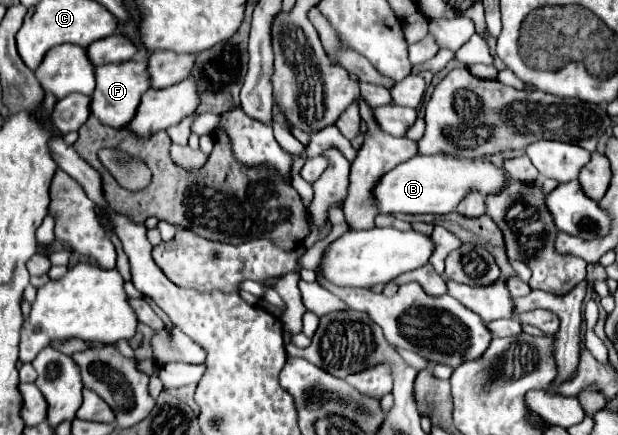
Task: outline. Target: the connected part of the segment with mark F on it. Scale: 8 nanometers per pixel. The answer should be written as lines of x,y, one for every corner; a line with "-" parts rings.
124,61
124,63
112,63
112,65
98,65
94,67
94,77
96,77
96,89
90,101
92,115
98,121
106,123
108,127
124,127
134,117
140,97
150,87
146,61

